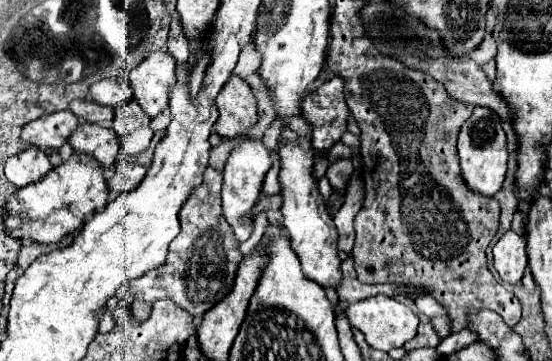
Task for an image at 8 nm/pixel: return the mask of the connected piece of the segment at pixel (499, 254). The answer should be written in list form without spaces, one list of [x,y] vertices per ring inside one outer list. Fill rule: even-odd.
[[[506,231],[494,245],[494,267],[502,281],[520,283],[526,269],[526,237],[516,231]]]

